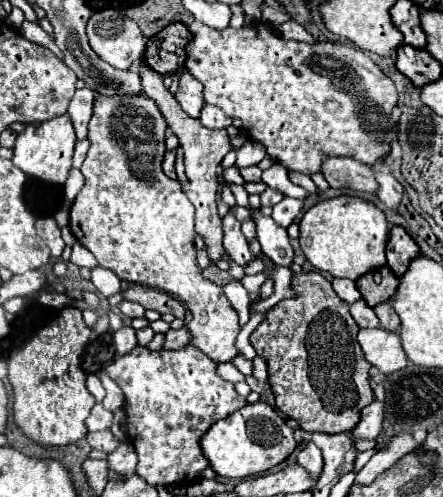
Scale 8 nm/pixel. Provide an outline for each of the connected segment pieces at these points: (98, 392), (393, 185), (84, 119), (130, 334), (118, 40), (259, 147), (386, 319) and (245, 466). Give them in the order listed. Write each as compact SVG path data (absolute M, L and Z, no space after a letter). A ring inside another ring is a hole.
M88 375L88 391L94 395L94 399L98 403L104 399L104 387L102 387L98 375Z
M376 161L376 165L372 165L374 173L376 173L376 181L380 185L380 191L378 191L378 197L380 201L388 207L388 209L398 209L400 201L402 201L402 185L392 177L392 173L382 173L380 171L380 165L382 161Z
M86 87L80 89L80 91L76 91L76 95L74 95L72 101L70 101L68 117L70 117L72 123L74 123L78 141L80 141L80 139L86 139L88 123L90 123L92 113L94 113L94 101L96 101L96 93L90 91L90 89L86 89Z
M122 327L118 331L112 331L112 343L114 343L118 355L126 355L128 351L132 351L138 345L136 331L132 327Z
M118 9L92 13L86 35L94 53L116 69L128 69L144 55L146 37L140 27Z
M248 139L238 151L236 151L236 167L248 167L248 165L258 165L266 157L266 147L254 139Z
M386 301L386 303L380 303L378 307L374 307L378 319L380 319L380 327L386 329L386 331L398 331L400 327L400 319L396 315L396 311L392 309L392 305Z
M262 401L244 405L226 419L216 421L200 439L202 453L210 461L210 467L220 477L228 479L244 479L250 475L270 471L278 463L286 461L290 453L296 449L296 445L298 441L294 437L294 431L268 403Z

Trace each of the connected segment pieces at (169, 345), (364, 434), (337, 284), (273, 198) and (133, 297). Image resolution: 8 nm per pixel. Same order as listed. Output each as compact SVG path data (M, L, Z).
M170 329L166 335L164 335L164 347L162 349L168 349L168 351L174 351L174 349L182 349L186 347L190 341L188 337L188 329Z
M372 401L368 407L362 409L360 423L352 431L352 439L376 439L382 431L384 421L384 401Z
M332 279L332 287L334 287L334 291L338 293L338 297L340 297L342 301L346 301L348 305L352 305L352 303L356 303L356 301L362 299L356 283L350 281L350 279Z
M266 189L262 195L260 195L260 199L262 199L262 205L270 205L270 207L274 207L276 203L280 203L282 199L284 199L284 195L280 193L280 191L274 191L274 189Z
M130 285L122 293L128 301L136 301L144 309L154 309L158 313L172 313L178 319L184 319L184 315L186 315L186 309L182 307L182 303L168 293L160 293L150 287L144 287L144 285Z

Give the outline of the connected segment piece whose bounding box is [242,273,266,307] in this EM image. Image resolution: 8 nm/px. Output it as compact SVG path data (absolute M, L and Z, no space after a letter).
M258 273L258 275L252 275L252 277L246 275L246 277L242 279L242 285L246 287L246 291L248 291L248 295L250 295L250 307L260 301L260 285L262 285L264 281L266 281L264 273Z

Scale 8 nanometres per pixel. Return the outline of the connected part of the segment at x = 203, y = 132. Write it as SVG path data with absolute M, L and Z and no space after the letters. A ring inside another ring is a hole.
M140 61L140 77L142 77L142 89L144 93L160 107L160 113L164 115L168 127L174 131L174 135L178 137L180 145L184 147L184 165L186 165L186 177L188 177L188 185L182 187L186 197L192 201L192 205L196 207L196 215L194 215L194 231L204 239L204 247L208 249L208 257L210 263L218 263L226 251L222 247L222 219L218 215L218 207L216 207L216 189L218 189L218 163L224 159L224 155L228 151L232 151L232 143L228 133L222 131L212 131L202 127L202 123L198 119L188 117L180 105L176 103L176 99L168 93L168 89L162 85L162 77L156 75L156 71L152 71L148 65L144 65Z

